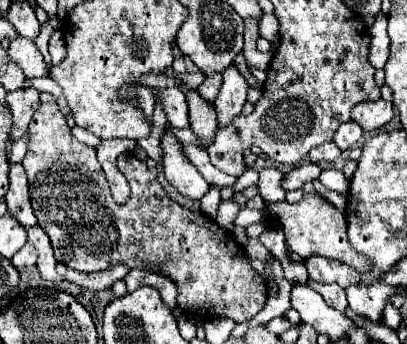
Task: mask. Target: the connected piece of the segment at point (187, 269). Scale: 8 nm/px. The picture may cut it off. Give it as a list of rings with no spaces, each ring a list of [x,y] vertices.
[[[41,103],[33,113],[27,135],[29,135],[29,143],[27,143],[27,155],[23,159],[23,167],[29,177],[31,205],[37,221],[41,223],[47,237],[51,239],[55,259],[59,263],[83,273],[105,271],[119,263],[127,265],[129,269],[135,269],[137,265],[147,265],[149,271],[173,279],[179,291],[177,307],[181,311],[205,321],[213,317],[231,317],[235,323],[243,323],[263,309],[267,299],[265,281],[261,275],[257,275],[251,269],[247,257],[243,255],[243,247],[237,245],[235,239],[231,239],[231,233],[223,231],[213,219],[205,217],[203,223],[195,223],[193,211],[171,201],[171,197],[157,181],[157,171],[147,169],[145,161],[139,161],[133,153],[123,153],[117,157],[117,167],[121,173],[125,173],[131,185],[131,199],[125,205],[117,205],[109,193],[109,185],[103,175],[103,169],[95,157],[97,151],[93,147],[79,143],[71,135],[71,129],[65,117],[59,113],[57,105]]]

